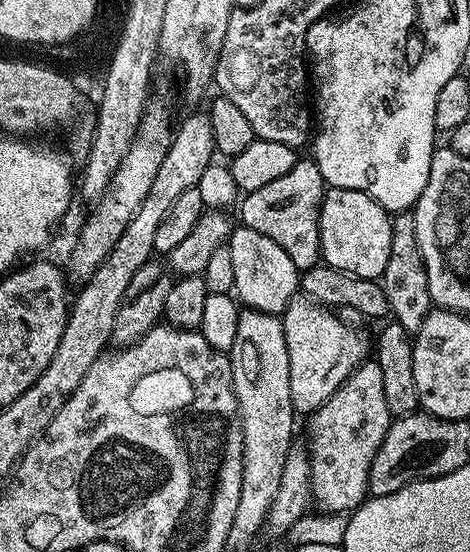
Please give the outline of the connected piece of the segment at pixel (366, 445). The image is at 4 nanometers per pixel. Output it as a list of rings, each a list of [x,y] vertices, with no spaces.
[[[365,361],[357,365],[350,377],[311,416],[312,428],[308,431],[306,446],[312,457],[312,500],[321,512],[356,510],[369,494],[370,465],[390,429],[394,416],[386,409],[386,392],[382,386],[382,365]]]

